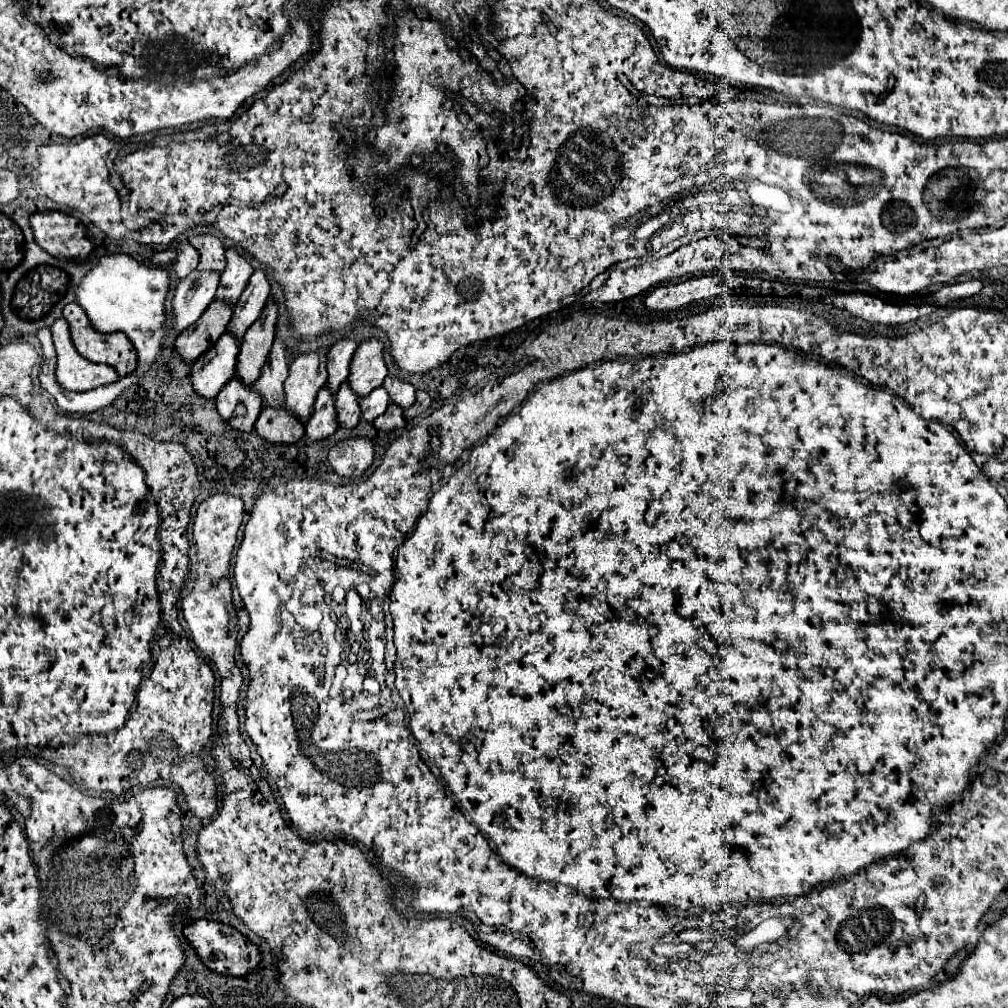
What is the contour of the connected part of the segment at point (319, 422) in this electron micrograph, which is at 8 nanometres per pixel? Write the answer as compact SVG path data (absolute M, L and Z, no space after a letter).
M322 388L314 404L314 414L306 422L306 436L312 440L324 440L332 436L336 428L338 428L338 422L336 422L336 410L334 410L334 396L328 392L328 388Z

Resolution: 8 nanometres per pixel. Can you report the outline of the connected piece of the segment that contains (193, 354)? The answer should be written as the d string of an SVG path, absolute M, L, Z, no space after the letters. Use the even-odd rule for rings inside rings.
M214 300L202 318L188 326L178 338L176 338L176 352L184 362L194 362L198 356L202 356L210 346L218 342L218 338L226 332L226 326L232 318L232 306L228 306L222 300Z

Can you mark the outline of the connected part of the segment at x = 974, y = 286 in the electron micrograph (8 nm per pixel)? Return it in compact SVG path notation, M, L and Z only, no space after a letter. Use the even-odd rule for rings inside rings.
M978 280L956 284L954 286L954 298L962 300L962 298L968 298L968 296L974 296L974 294L980 292L980 288L982 288L982 282L978 282Z

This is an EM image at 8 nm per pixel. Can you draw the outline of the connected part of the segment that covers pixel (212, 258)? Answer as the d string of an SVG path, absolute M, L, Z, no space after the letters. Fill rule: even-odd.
M210 234L190 236L190 244L200 254L198 270L218 270L218 272L222 272L226 268L224 246L222 246L222 242L216 236L210 236Z

